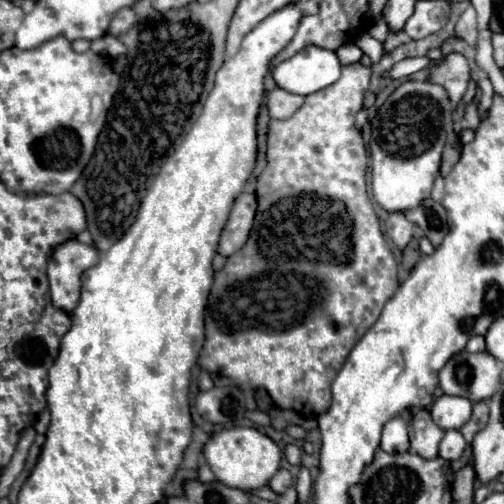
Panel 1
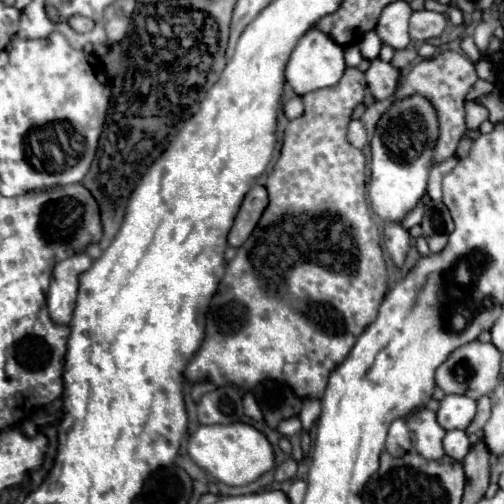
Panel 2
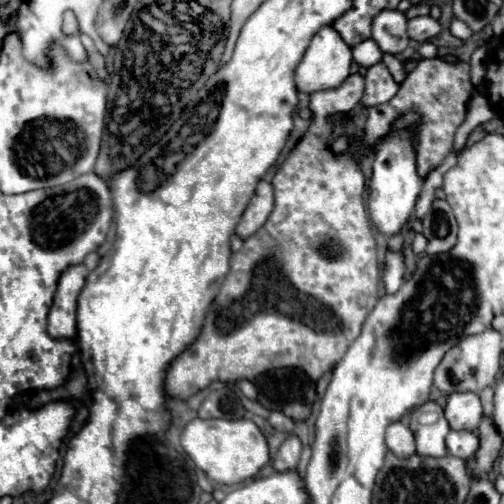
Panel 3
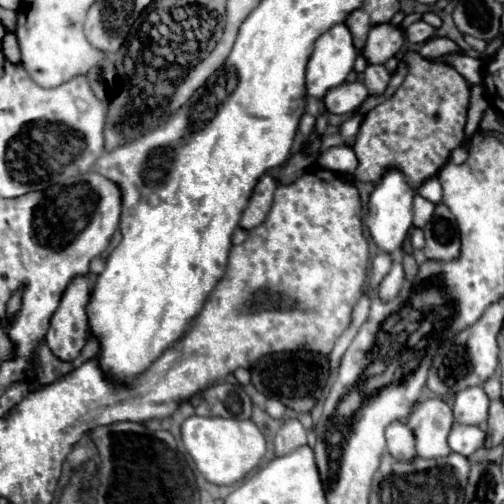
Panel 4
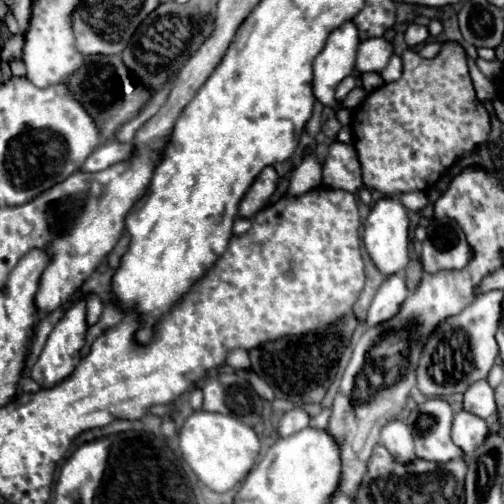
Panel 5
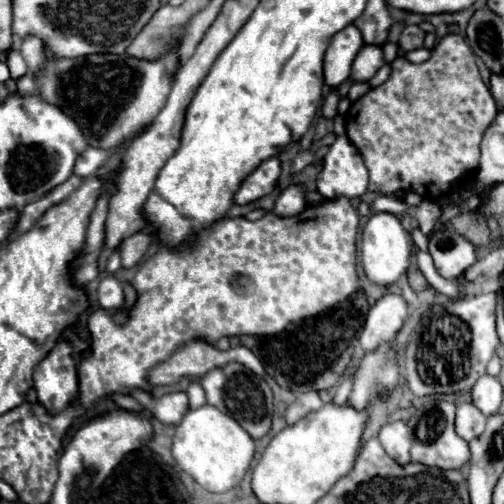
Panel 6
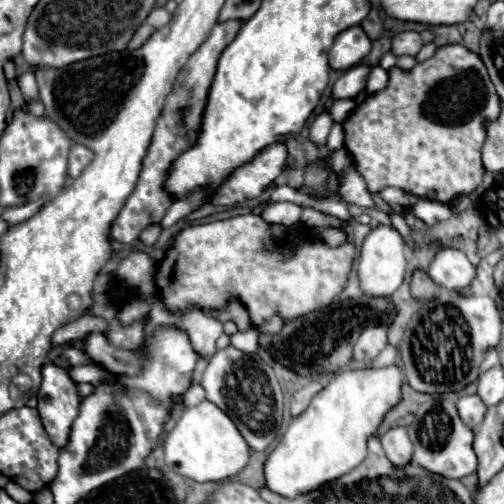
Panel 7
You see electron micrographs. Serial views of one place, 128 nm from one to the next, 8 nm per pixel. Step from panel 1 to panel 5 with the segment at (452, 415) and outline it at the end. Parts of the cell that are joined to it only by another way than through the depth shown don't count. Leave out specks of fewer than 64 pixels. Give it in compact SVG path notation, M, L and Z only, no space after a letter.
M478 380L468 392L464 392L464 410L480 418L488 418L496 412L494 390L486 380Z

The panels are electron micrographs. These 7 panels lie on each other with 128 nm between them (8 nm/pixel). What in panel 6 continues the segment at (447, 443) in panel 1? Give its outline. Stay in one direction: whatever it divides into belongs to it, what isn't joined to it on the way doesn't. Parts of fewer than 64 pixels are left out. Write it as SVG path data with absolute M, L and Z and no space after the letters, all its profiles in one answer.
M470 402L458 404L456 408L456 432L466 442L478 438L486 428L486 416Z

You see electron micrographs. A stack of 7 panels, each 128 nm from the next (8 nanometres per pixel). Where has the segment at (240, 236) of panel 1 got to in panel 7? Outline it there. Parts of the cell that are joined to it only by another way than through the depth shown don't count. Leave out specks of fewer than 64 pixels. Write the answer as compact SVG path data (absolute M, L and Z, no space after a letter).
M282 142L264 148L254 160L236 168L228 176L228 180L212 196L212 204L234 206L258 198L280 176L286 166L286 156L288 152Z

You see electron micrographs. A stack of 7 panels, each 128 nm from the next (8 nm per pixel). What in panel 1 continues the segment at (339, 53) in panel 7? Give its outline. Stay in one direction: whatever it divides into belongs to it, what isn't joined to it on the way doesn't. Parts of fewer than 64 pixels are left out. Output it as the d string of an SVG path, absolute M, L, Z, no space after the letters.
M304 48L304 52L282 62L272 76L282 90L308 96L334 84L340 78L340 70L342 64L332 50Z

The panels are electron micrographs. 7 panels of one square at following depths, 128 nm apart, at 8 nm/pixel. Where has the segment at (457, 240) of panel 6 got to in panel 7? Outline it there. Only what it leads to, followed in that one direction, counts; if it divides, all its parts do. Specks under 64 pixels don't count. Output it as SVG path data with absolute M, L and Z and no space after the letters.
M440 248L428 268L430 278L446 290L468 290L476 268L462 250Z

